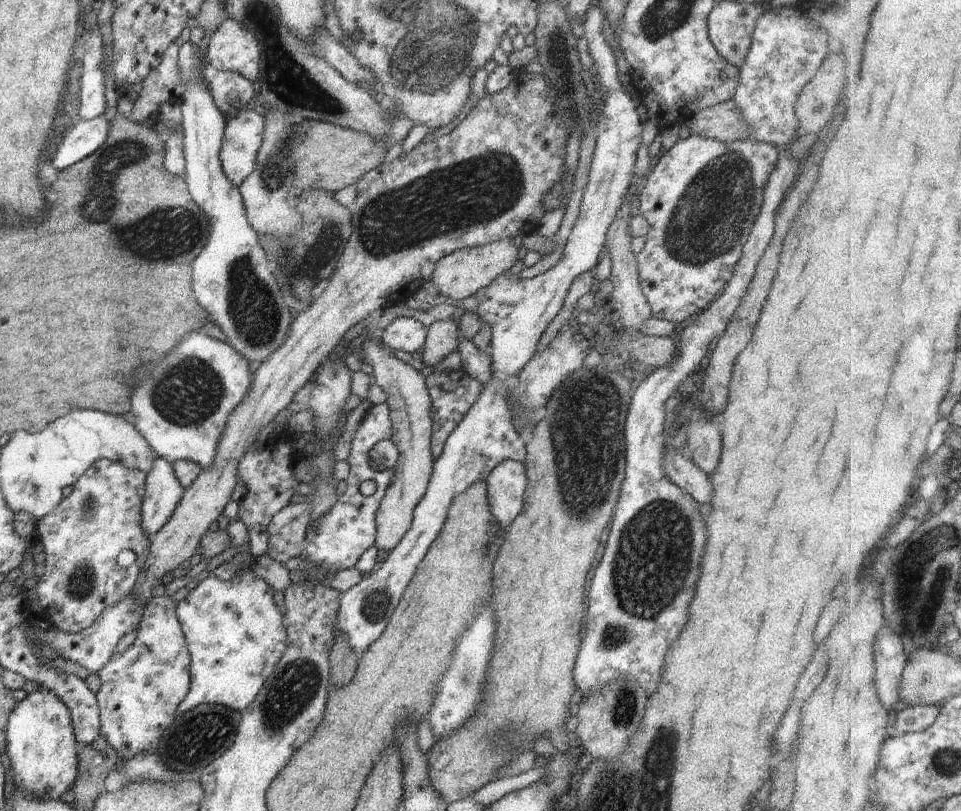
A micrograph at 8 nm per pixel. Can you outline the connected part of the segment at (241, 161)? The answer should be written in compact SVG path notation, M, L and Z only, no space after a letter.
M252 106L230 117L224 128L224 140L219 155L224 175L239 187L256 168L257 155L264 142L265 117Z

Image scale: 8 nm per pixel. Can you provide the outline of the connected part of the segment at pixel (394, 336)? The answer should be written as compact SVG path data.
M398 318L377 333L381 343L392 353L402 351L411 355L424 347L426 336L427 328L414 318Z

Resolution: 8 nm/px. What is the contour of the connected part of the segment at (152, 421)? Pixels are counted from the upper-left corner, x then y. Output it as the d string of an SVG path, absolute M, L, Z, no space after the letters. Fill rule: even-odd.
M202 332L188 334L160 364L138 372L138 388L130 392L130 412L121 417L140 432L157 457L168 462L192 460L206 470L216 456L228 416L246 398L253 367L228 343Z

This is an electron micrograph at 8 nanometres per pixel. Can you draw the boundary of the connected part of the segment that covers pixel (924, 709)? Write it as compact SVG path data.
M919 705L902 707L899 709L900 716L896 722L898 731L908 732L926 732L928 728L936 724L940 717L941 707L937 705Z

